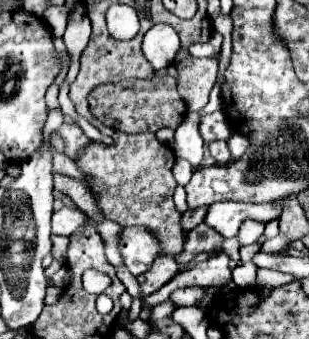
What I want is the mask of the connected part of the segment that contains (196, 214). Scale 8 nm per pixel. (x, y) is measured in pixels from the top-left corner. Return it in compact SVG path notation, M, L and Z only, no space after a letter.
M205 207L203 209L193 209L193 211L185 211L181 215L181 227L183 227L183 231L191 231L193 227L197 227L203 221L203 213L205 211L207 211Z

